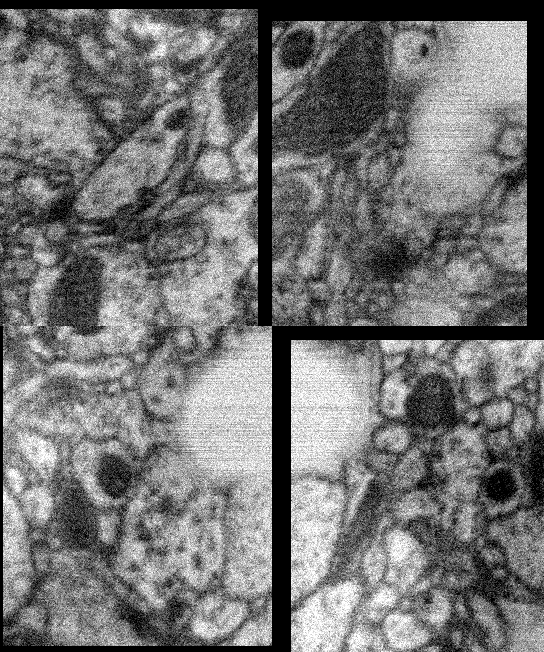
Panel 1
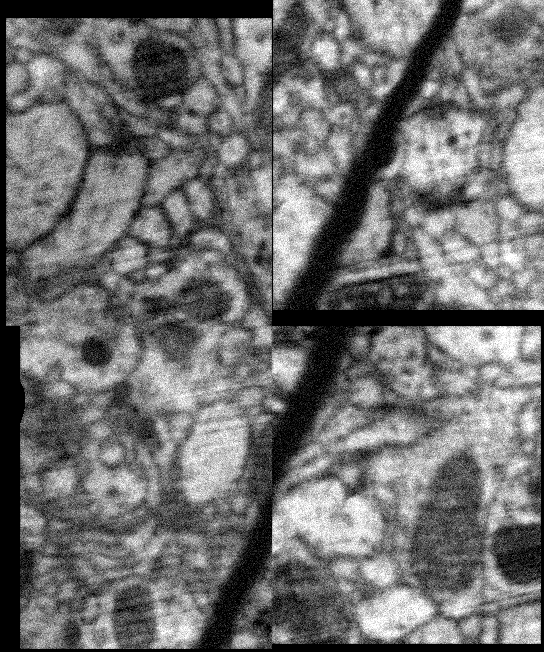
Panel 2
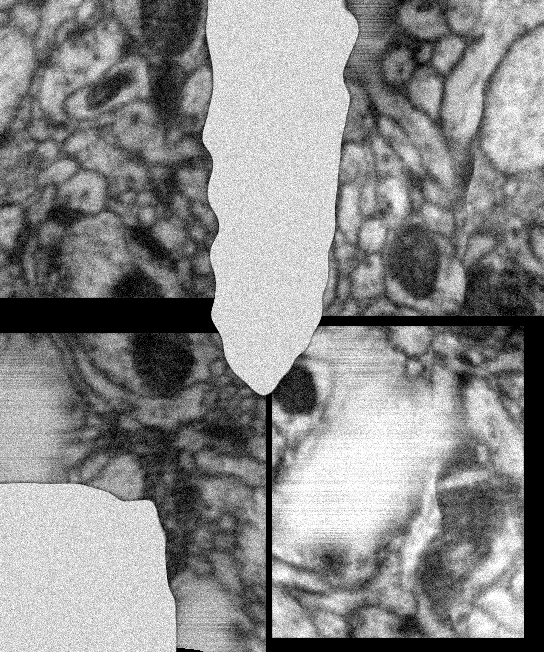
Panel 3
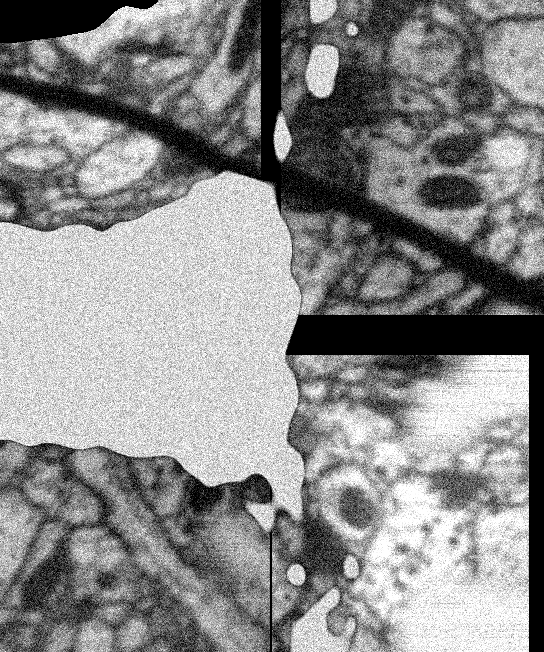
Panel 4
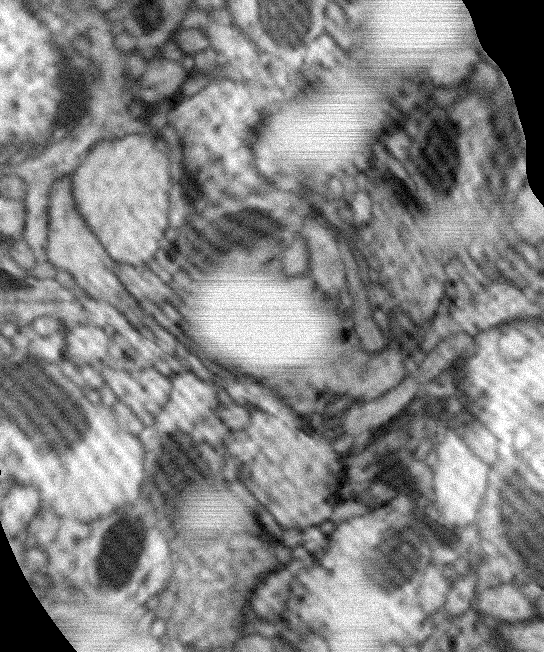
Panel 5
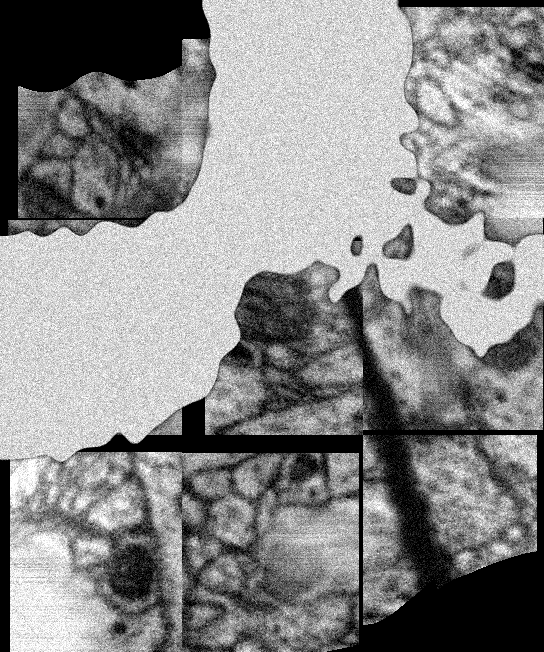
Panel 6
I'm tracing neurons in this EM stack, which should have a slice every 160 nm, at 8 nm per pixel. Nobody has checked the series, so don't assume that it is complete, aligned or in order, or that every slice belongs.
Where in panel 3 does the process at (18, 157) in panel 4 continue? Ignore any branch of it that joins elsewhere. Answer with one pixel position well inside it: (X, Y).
(212, 462)

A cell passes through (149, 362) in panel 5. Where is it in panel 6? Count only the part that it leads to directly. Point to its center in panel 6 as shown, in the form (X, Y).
(251, 477)

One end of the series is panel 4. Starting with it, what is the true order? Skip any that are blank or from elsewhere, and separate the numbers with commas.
4, 1, 3, 2, 5, 6

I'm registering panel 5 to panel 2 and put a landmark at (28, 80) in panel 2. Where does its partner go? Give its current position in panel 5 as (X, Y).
(165, 260)

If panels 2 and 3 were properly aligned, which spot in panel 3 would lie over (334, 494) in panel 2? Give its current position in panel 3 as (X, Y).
(427, 477)

